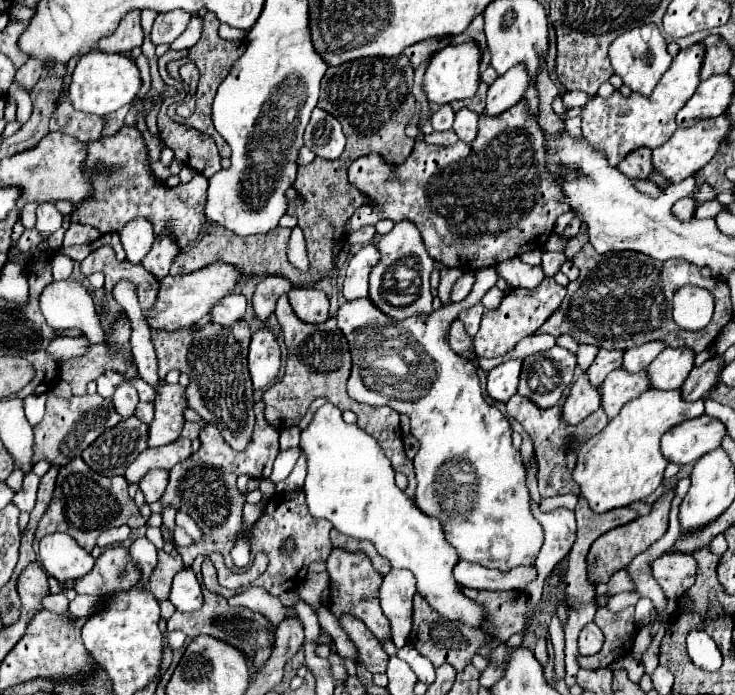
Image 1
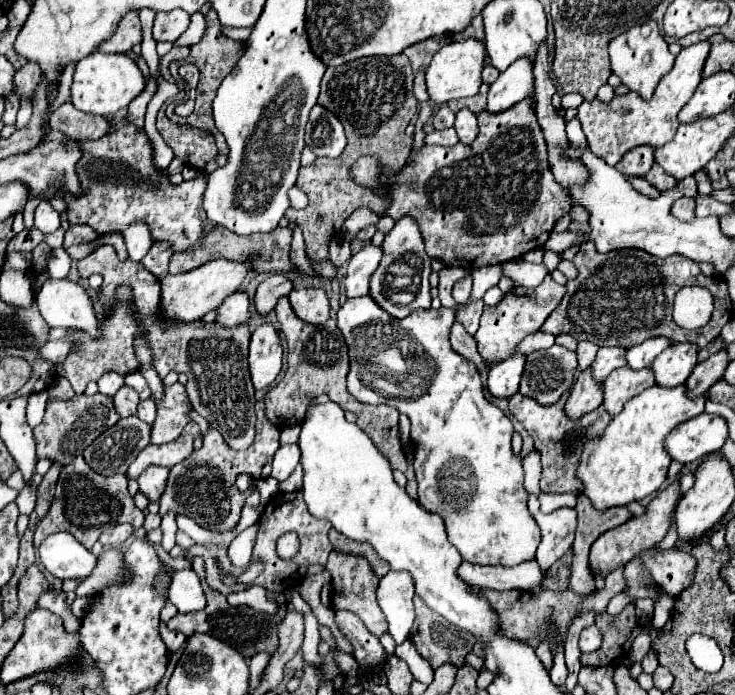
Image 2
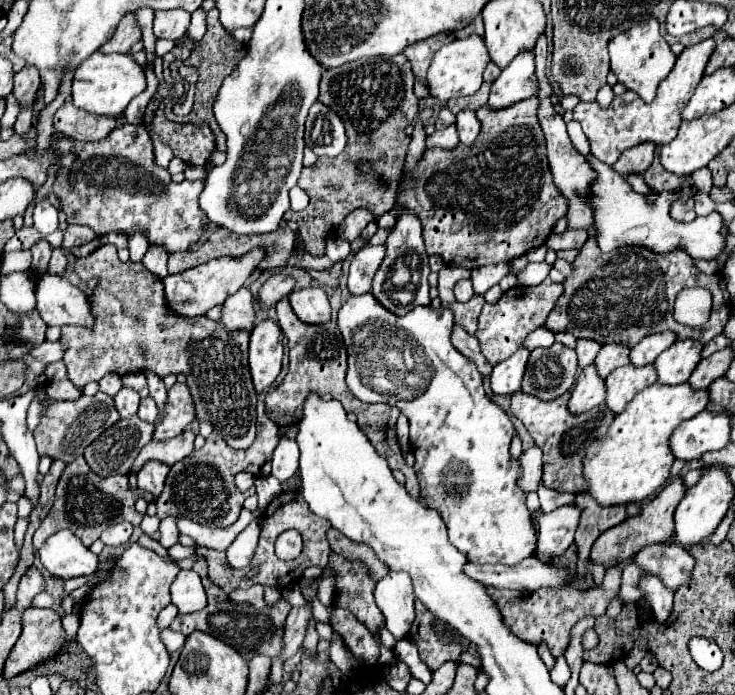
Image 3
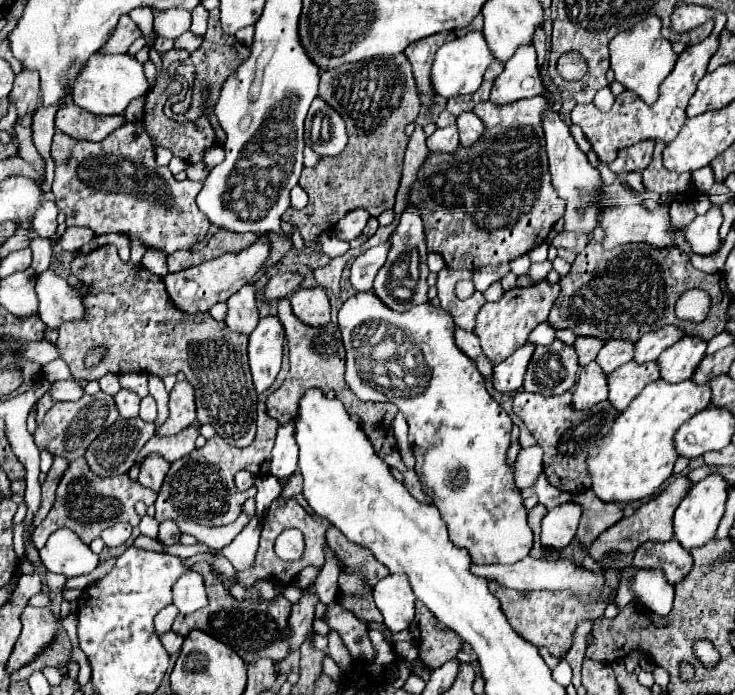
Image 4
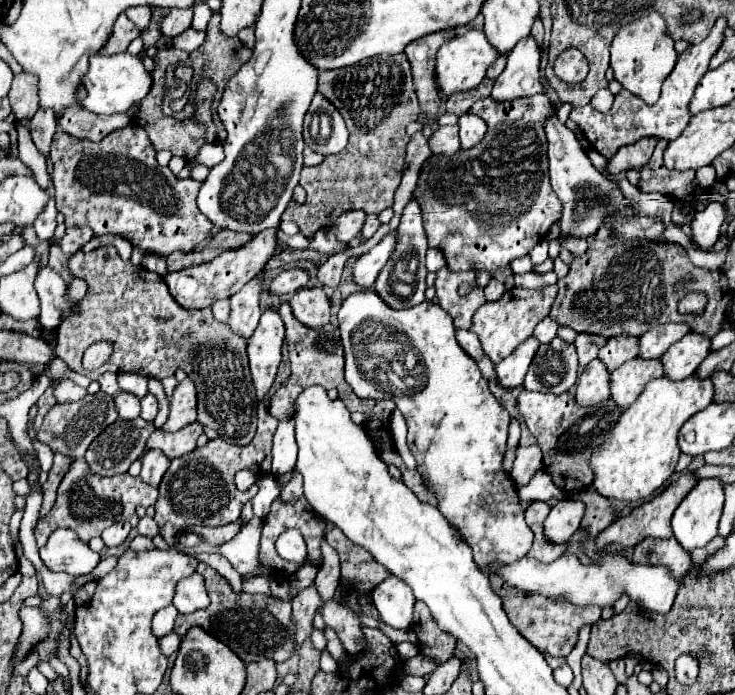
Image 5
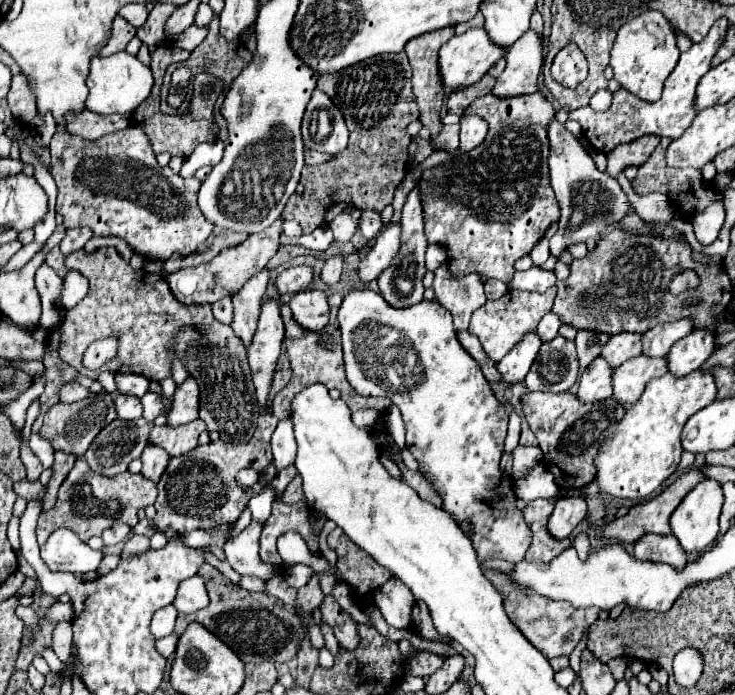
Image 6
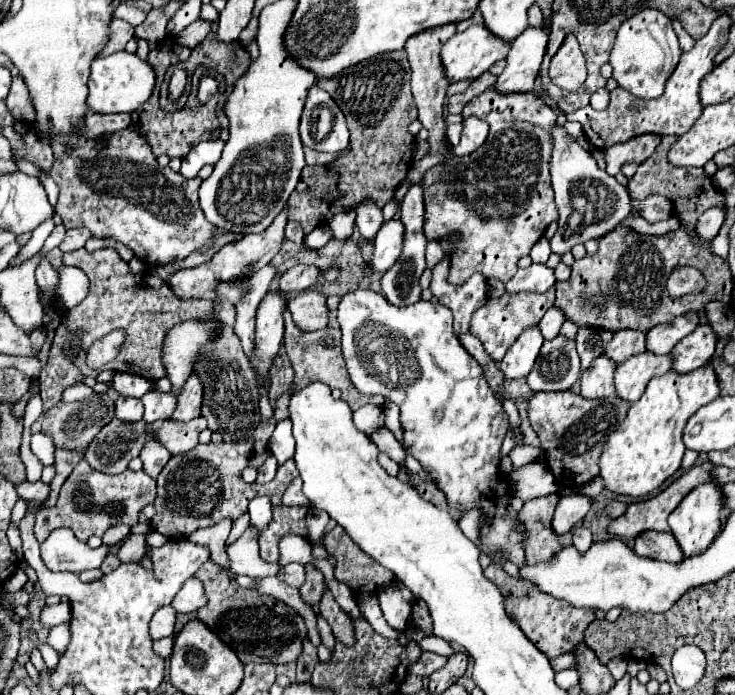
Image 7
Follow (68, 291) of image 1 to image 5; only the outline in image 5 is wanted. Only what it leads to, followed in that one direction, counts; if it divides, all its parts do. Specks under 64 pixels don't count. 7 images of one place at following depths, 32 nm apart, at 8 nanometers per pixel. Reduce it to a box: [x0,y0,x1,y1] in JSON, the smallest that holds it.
[36,266,74,330]

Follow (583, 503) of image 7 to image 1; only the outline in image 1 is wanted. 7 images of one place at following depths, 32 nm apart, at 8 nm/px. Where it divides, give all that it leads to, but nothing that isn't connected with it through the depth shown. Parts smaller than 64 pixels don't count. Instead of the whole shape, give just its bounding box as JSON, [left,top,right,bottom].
[526,500,576,602]

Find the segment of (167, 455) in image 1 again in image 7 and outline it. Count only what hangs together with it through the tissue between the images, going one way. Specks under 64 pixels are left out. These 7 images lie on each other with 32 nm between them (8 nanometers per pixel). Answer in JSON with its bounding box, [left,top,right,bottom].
[154,416,208,454]

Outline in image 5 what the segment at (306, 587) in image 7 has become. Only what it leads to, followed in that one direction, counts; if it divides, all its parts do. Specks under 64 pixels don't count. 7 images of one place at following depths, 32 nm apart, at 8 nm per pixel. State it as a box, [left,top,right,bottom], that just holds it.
[292,584,322,644]

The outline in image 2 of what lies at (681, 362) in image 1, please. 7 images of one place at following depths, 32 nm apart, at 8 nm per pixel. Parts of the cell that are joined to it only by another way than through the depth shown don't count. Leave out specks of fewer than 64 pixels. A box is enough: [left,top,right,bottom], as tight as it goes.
[652,342,698,388]

